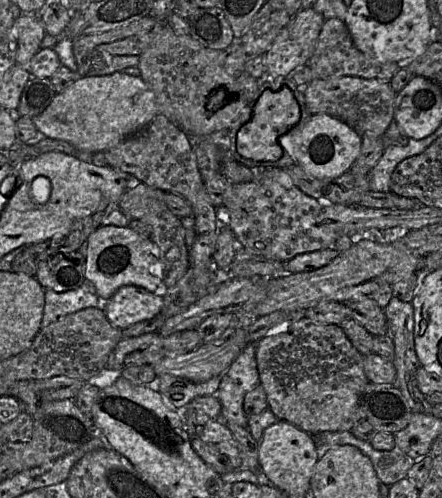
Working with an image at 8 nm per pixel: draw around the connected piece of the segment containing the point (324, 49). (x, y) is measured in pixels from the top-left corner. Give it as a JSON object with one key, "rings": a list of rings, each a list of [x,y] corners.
{"rings":[[[331,18],[324,21],[314,53],[308,61],[308,65],[311,69],[312,80],[355,76],[389,82],[399,69],[397,63],[379,63],[368,59],[354,45],[344,21],[338,18]]]}

